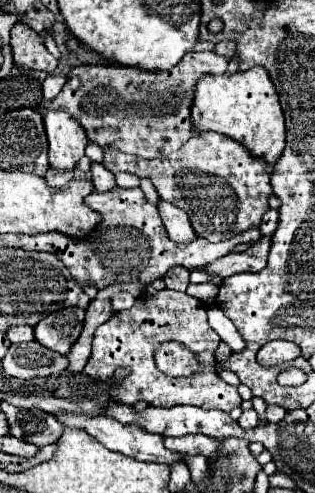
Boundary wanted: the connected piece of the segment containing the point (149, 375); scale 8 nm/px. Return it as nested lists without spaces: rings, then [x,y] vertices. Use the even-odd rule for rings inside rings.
[[[164,289],[158,295],[142,295],[136,299],[132,309],[114,313],[106,323],[102,323],[92,341],[92,355],[84,367],[84,373],[96,381],[110,381],[118,367],[130,367],[132,373],[124,377],[124,391],[110,391],[110,395],[120,403],[146,401],[152,407],[174,407],[174,405],[194,405],[202,409],[220,409],[230,413],[240,407],[242,397],[238,389],[224,383],[212,369],[204,369],[194,377],[168,377],[154,363],[154,349],[160,343],[178,341],[190,347],[200,363],[214,363],[214,351],[220,343],[218,333],[208,325],[206,305],[188,293],[178,293]]]

